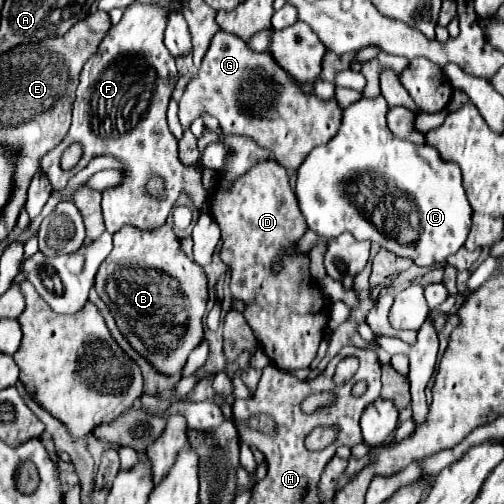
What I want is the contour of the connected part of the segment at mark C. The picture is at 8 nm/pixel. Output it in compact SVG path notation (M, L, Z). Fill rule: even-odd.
M381 94L377 98L361 98L347 108L337 136L311 150L297 168L295 194L299 208L307 226L319 236L337 238L343 232L351 232L357 240L377 242L399 256L409 256L419 266L441 264L465 244L471 228L471 206L461 186L461 170L457 164L445 162L429 144L419 146L395 138L387 128L387 112L389 106ZM401 198L409 198L407 206L399 202ZM397 216L401 218L401 226L395 226Z

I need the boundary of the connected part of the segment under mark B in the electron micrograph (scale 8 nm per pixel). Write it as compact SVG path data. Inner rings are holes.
M163 224L161 230L153 232L137 230L135 226L125 226L115 232L113 250L99 266L95 288L115 318L121 334L159 374L173 376L181 372L187 356L205 340L203 314L207 310L207 276L203 268L181 250L179 238L169 224Z

